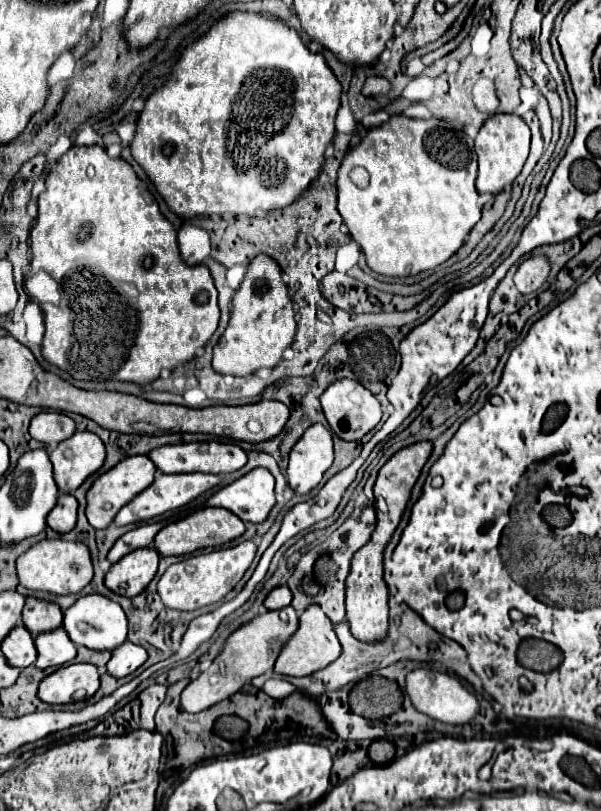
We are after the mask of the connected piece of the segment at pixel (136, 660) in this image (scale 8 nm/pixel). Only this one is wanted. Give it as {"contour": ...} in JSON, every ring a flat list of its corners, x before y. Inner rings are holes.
{"contour":[[129,640,111,652,111,660,107,662,107,672,115,678,123,678,131,672,135,672,143,662,147,660,145,648,131,644]]}

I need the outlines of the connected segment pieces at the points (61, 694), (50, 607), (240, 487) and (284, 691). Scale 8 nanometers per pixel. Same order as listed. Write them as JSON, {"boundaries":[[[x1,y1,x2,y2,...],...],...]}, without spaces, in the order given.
{"boundaries":[[[69,664,39,684,39,698,47,704,69,704,91,698,99,688,99,670,93,664]],[[27,598,23,608,23,624,29,632,47,632,59,628,63,622,63,612,57,604,39,600,39,598]],[[255,468,239,480,219,488,207,506,221,506,237,514,243,522,263,522,275,504,275,478,265,468]],[[271,678,265,682,263,686,263,692,271,698,287,698,289,694,295,692,295,686,287,680,281,680,281,678]]]}

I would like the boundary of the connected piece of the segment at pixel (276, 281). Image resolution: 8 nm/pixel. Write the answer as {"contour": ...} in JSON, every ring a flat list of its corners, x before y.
{"contour":[[259,254,259,256,255,256,251,260,251,264,247,268,247,274,245,274,245,280,243,280,241,288,233,296,229,326,223,332,219,344,213,350,213,368,219,374,231,374,231,376,249,376,249,374,253,374,253,372,257,372,261,368,273,368,281,360,283,350,287,346,291,346,293,336,295,336,295,328,297,328,295,310,293,310,289,290,287,290,287,286,283,282,281,266,273,258,269,258,265,254]]}

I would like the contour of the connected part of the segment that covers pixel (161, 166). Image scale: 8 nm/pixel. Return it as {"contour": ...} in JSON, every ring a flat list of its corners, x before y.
{"contour":[[231,12,223,18,219,18,197,42,193,42,185,52,180,54,179,62,173,66,171,76,165,80,161,90,151,94,145,102,145,108,139,116,135,138,131,142,131,154,141,164,141,168,147,172,147,176,157,186,159,194,165,198,167,206,181,218,195,218,195,216,213,216,213,214,247,214,253,216,257,210,269,212,275,208,285,208,293,200,297,200,303,190,319,176,323,154,327,144,335,136,335,114,339,108,341,98,341,84,327,66,325,58,319,54,311,54,299,34,289,28,281,20,265,18,255,12]]}

